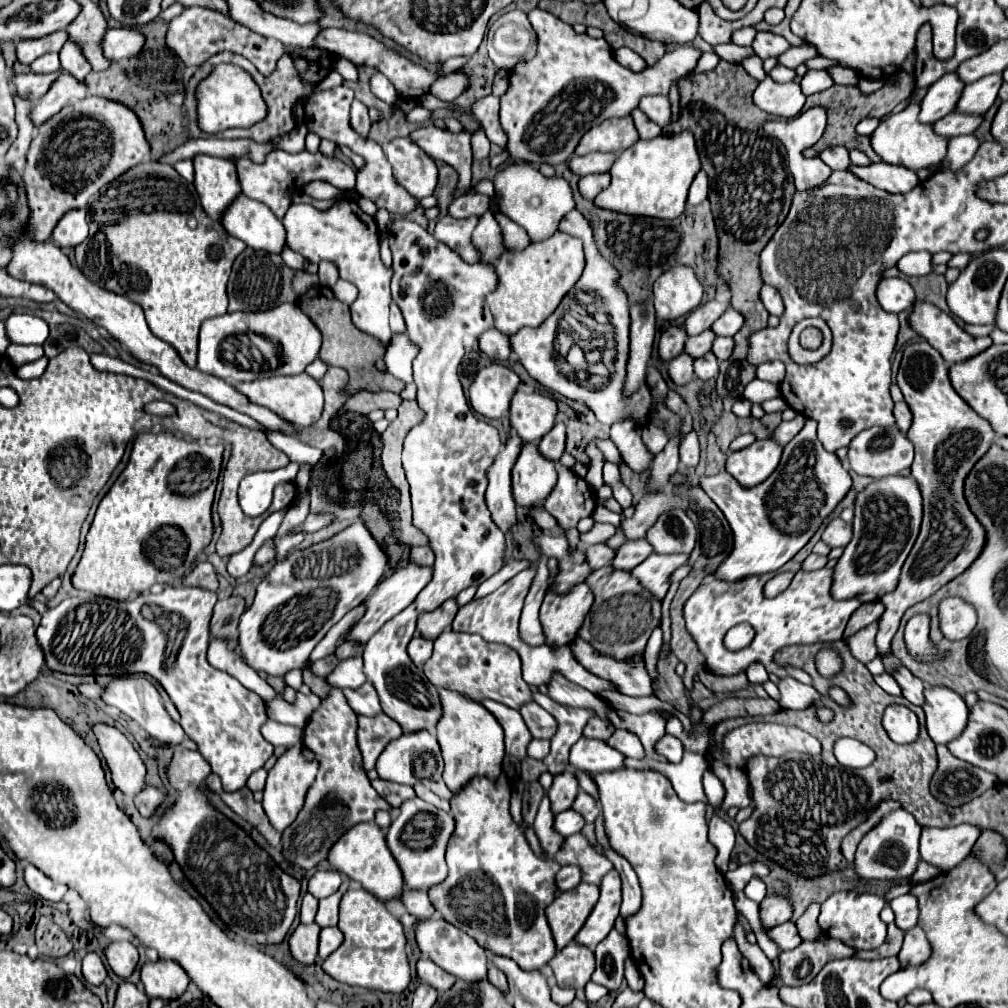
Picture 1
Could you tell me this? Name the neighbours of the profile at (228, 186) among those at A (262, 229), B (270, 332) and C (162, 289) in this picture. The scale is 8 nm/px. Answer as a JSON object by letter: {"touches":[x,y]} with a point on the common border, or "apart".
{"A":{"touches":[228,206]},"B":"apart","C":{"touches":[202,204]}}

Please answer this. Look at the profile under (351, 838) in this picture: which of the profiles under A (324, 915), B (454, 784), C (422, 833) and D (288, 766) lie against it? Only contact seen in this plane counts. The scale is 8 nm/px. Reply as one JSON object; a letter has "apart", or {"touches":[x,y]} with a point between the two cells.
{"A":{"touches":[349,879]},"B":"apart","C":{"touches":[395,860]},"D":"apart"}

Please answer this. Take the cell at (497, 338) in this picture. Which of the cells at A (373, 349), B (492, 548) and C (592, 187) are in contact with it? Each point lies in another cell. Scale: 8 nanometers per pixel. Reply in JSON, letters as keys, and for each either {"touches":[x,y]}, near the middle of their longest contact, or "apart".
{"A":"apart","B":{"touches":[485,331]},"C":"apart"}

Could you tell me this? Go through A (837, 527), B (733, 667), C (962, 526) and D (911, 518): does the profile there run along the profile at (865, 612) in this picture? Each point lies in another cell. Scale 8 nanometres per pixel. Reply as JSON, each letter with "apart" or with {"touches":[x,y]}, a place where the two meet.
{"A":"apart","B":{"touches":[848,619]},"C":{"touches":[883,611]},"D":{"touches":[871,601]}}

